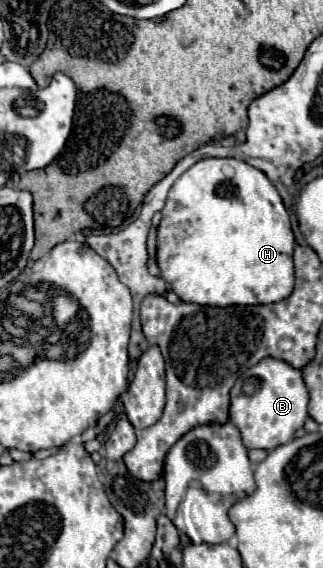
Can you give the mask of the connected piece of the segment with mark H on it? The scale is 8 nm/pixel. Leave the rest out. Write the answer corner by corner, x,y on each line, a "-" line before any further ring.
203,158
169,190
157,228
157,264
163,280
183,300
201,306
273,304
293,292
295,238
277,188
255,166
235,158

